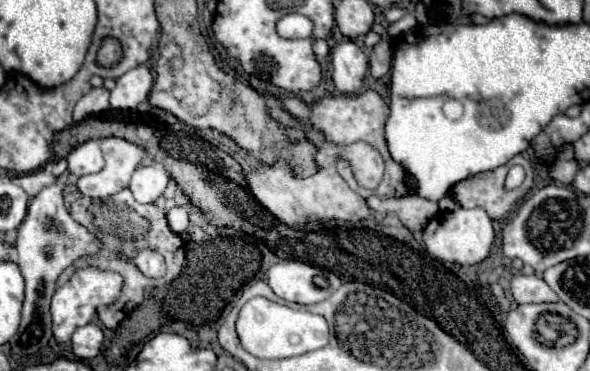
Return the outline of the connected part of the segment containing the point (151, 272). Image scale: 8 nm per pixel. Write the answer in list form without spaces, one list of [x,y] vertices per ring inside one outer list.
[[[137,250],[133,258],[127,258],[125,254],[121,254],[121,258],[125,258],[127,262],[131,262],[147,278],[161,278],[165,274],[165,262],[163,262],[163,258],[161,258],[159,252]]]

